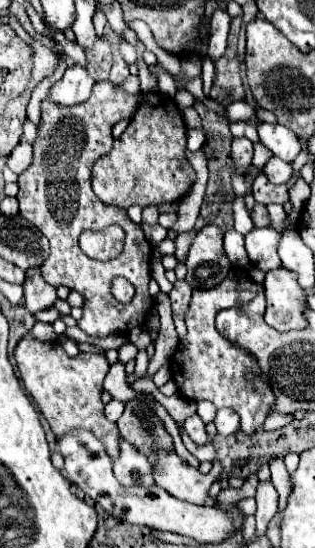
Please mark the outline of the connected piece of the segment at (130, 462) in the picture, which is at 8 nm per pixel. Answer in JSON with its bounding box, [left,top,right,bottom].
[113,441,153,485]

